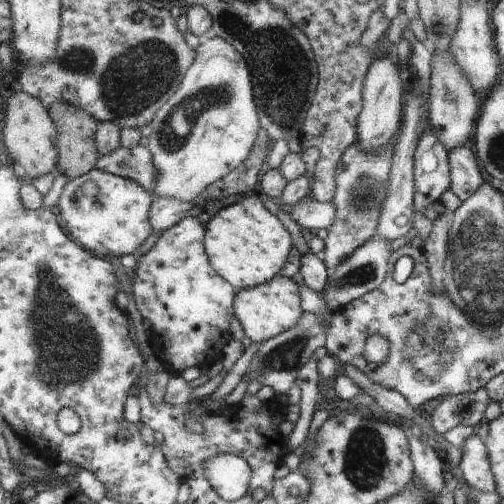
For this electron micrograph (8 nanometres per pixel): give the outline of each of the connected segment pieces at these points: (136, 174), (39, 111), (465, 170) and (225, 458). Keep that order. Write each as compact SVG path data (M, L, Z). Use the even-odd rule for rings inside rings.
M122 146L112 154L101 156L97 168L107 173L133 179L152 195L157 187L158 175L152 153L145 146L127 149Z
M16 87L15 94L7 102L4 122L2 130L4 144L9 156L26 180L39 178L39 176L49 173L57 173L58 128L54 120L51 119L49 110L37 98L33 98Z
M472 144L450 152L452 169L450 188L461 201L471 198L483 184L486 184L477 157L475 147Z
M221 454L203 463L203 474L225 502L244 498L252 482L250 465L242 458Z

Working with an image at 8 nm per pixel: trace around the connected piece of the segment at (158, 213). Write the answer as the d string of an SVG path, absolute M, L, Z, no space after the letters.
M155 198L151 208L150 222L152 233L170 230L179 222L182 222L191 208L196 206L196 201L181 201L177 198Z

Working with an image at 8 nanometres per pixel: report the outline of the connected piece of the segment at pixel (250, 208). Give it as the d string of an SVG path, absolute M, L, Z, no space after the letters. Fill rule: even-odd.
M257 196L219 211L206 225L204 242L211 265L232 286L241 289L257 287L275 279L289 261L293 236L285 224L271 214Z

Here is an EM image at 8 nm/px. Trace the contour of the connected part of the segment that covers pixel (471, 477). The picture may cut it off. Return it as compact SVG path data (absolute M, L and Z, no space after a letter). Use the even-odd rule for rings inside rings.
M473 434L462 447L459 468L471 489L484 493L498 491L486 444L476 434Z

